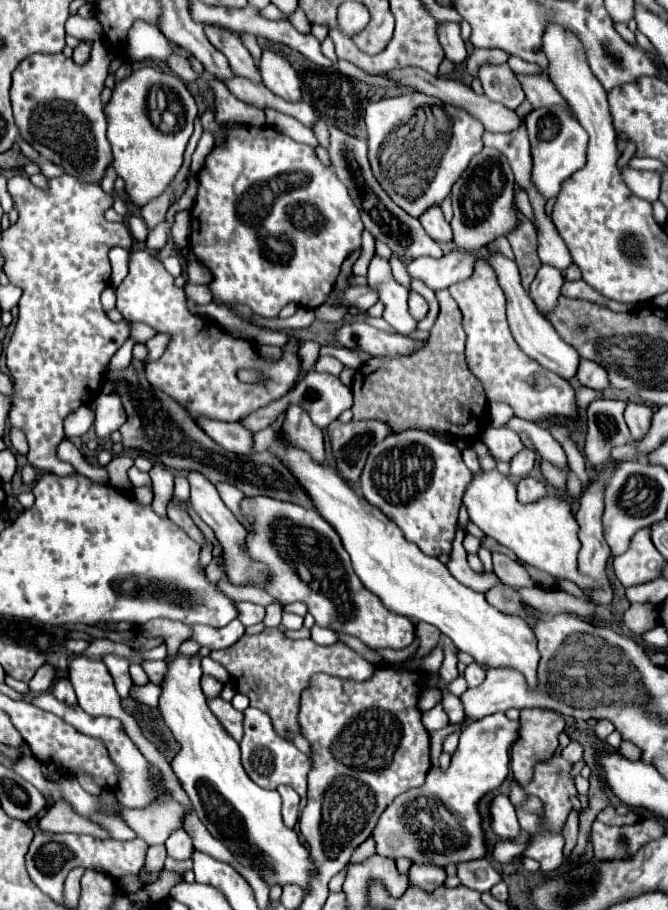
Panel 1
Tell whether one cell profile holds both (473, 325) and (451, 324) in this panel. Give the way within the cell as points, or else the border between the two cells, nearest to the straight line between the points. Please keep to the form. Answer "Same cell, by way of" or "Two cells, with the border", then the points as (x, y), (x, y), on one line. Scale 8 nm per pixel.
Two cells, with the border (448, 289), (463, 314), (462, 326), (467, 336), (465, 359), (468, 368), (474, 374), (475, 379), (482, 383), (488, 401)

